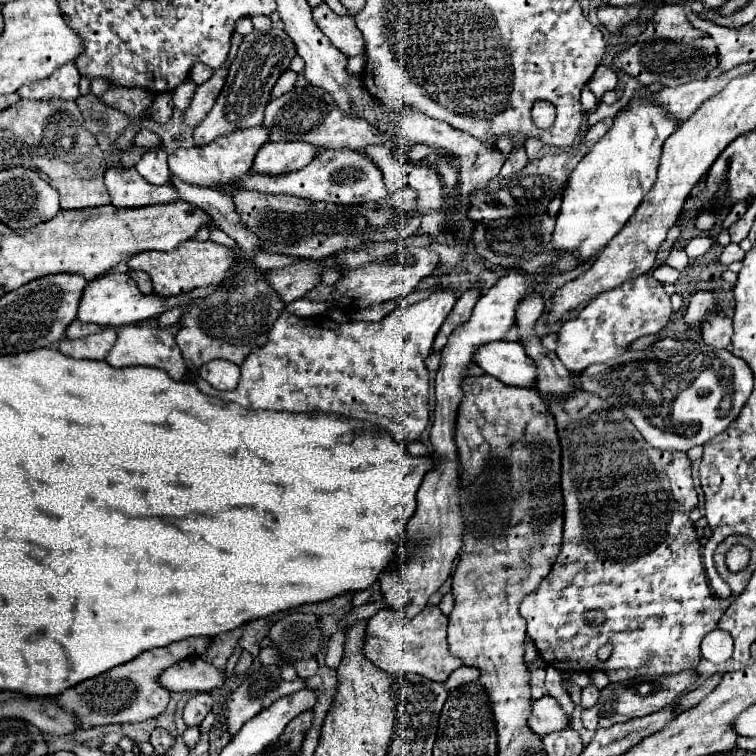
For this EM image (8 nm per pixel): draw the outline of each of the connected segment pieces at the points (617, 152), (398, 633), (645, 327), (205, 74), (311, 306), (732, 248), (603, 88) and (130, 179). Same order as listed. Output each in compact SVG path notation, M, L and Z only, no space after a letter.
M647 90L633 96L631 104L617 114L611 130L593 146L581 164L575 166L565 186L561 210L551 234L551 246L559 256L573 254L579 264L595 260L601 248L617 236L651 190L657 178L663 142L677 130L677 124L671 118L665 118L665 112L659 106L635 102L641 94L647 94Z
M427 606L411 620L407 620L403 612L397 612L393 608L379 610L367 622L363 650L365 656L385 672L413 672L435 682L447 682L449 674L463 666L463 662L447 648L447 616L439 610L439 606Z
M651 274L637 276L635 280L593 298L575 320L563 322L559 328L557 356L569 372L577 374L595 362L609 362L611 358L621 356L627 350L627 344L641 336L661 332L671 314L671 302L661 282Z
M195 64L189 78L191 78L195 84L203 84L205 80L211 78L211 74L213 74L213 70L211 70L209 66L205 66L205 64Z
M300 298L290 304L287 304L285 309L300 318L311 317L320 313L324 313L329 308L325 302L313 302L308 298Z
M729 244L725 250L723 250L723 254L721 254L721 264L723 266L729 266L731 262L735 262L735 260L743 260L743 256L745 256L745 252L741 250L741 246L739 244Z
M601 64L601 66L595 70L593 78L589 80L589 88L591 88L591 92L595 94L597 102L601 102L601 98L603 98L603 94L605 94L607 90L615 90L615 86L617 86L617 72L611 70L611 68L605 66L605 64Z
M109 168L105 172L105 186L111 194L111 204L119 208L139 208L181 200L177 186L171 180L165 186L153 186L145 182L145 178L141 178L135 168Z

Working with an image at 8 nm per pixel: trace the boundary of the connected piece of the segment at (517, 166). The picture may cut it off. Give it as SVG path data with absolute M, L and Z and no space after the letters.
M519 148L517 152L513 150L511 156L507 158L505 166L501 168L501 174L499 174L499 176L509 176L511 172L519 172L525 164L527 164L527 154L525 154L525 150L523 150L523 148Z

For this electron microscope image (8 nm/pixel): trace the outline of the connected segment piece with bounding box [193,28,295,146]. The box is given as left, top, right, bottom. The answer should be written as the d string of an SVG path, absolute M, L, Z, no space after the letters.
M271 28L265 32L253 30L251 34L247 34L241 40L239 52L229 66L229 76L217 98L217 104L213 106L213 110L209 112L205 122L201 122L193 130L195 146L211 144L215 138L219 138L223 134L231 134L235 130L261 126L263 110L271 98L271 88L277 82L277 78L289 68L289 62L293 56L295 56L295 46L293 46L291 38L279 28Z

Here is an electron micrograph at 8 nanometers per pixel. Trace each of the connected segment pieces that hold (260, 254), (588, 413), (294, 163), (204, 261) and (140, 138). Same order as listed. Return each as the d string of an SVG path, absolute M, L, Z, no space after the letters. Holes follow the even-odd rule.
M255 250L251 260L253 260L255 268L259 268L261 272L271 270L271 268L291 266L295 262L311 262L311 260L305 260L305 258L287 258L287 256L279 256L279 254L267 254L263 250Z
M575 392L571 398L567 400L547 400L549 410L553 412L555 420L557 420L557 430L559 430L559 438L561 438L561 452L563 452L563 468L561 468L561 488L563 488L563 498L565 498L565 528L563 528L563 548L561 554L557 558L557 562L551 568L551 574L539 584L539 588L529 594L523 602L521 602L521 616L527 620L527 636L535 642L539 656L553 666L559 672L589 672L589 670L605 670L611 682L623 682L623 680L631 680L635 676L657 676L657 674L673 674L673 672L681 672L681 670L693 670L699 664L701 658L701 640L705 638L705 634L709 634L711 630L715 630L717 620L723 616L723 612L729 608L732 599L721 599L713 596L713 592L707 588L707 578L705 578L705 568L701 562L701 554L699 554L699 540L693 528L693 522L689 518L689 510L697 506L697 492L691 480L691 460L685 452L661 452L651 448L641 434L633 428L633 424L623 418L623 414L609 406L605 400L601 400L599 396L587 394L587 392ZM589 610L601 610L605 614L605 622L599 626L593 626L591 622L587 622L585 612ZM611 644L611 656L609 660L601 662L597 658L597 652L601 646Z
M267 142L255 156L253 172L281 176L305 168L315 156L315 146L307 142Z
M189 238L171 252L141 252L141 254L131 256L129 270L147 272L153 282L153 292L157 292L161 298L169 298L169 296L177 296L185 290L219 284L225 278L225 274L229 272L233 260L235 260L235 254L229 248L225 248L213 240L201 242L197 238Z
M141 128L139 134L137 134L137 138L135 138L135 144L137 146L145 146L145 148L155 146L155 142L159 142L159 136L155 132L151 132L149 128Z

